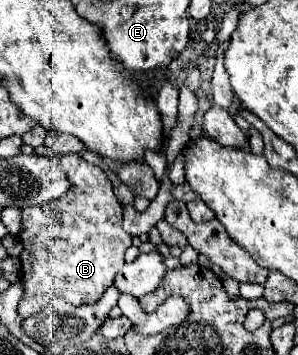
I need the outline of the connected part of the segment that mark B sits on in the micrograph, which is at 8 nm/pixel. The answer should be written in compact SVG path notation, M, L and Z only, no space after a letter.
M65 154L59 160L75 184L73 190L43 206L23 208L19 238L25 248L19 260L25 296L19 302L21 318L39 312L51 294L73 306L95 304L123 268L123 254L131 246L131 236L122 228L123 206L115 198L105 172L77 154Z

